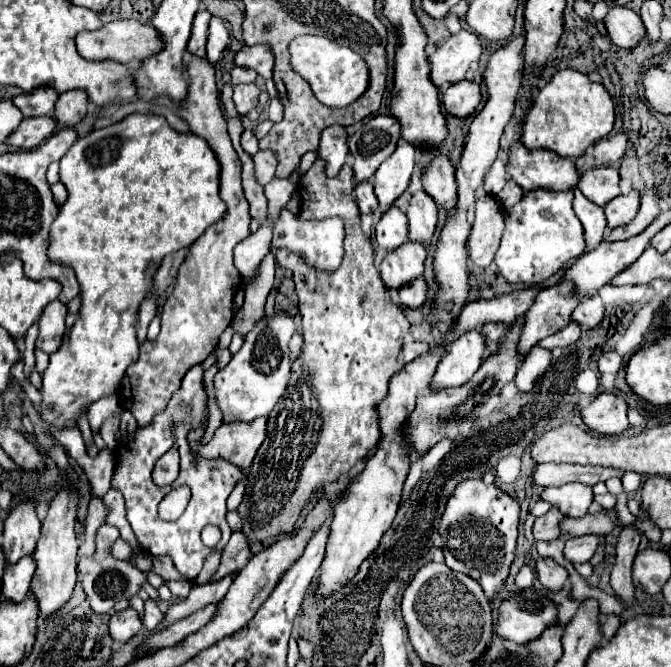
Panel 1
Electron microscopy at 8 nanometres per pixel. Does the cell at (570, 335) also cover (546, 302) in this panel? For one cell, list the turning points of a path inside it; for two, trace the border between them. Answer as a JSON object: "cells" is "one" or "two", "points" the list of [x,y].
{"cells":"two","points":[[537,345],[543,338],[546,338],[547,336],[552,336],[553,334],[559,332],[559,330],[562,330],[570,321]]}

